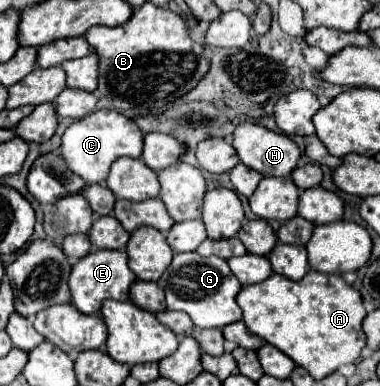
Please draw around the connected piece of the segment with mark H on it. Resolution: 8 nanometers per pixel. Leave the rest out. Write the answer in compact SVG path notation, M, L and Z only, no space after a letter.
M246 121L246 123L240 123L240 127L236 127L232 137L234 137L232 145L234 145L240 161L246 167L262 173L264 177L286 177L298 165L300 149L298 149L298 145L290 137L286 137L282 133L274 133L274 131L270 131L270 129L262 127L262 125Z

